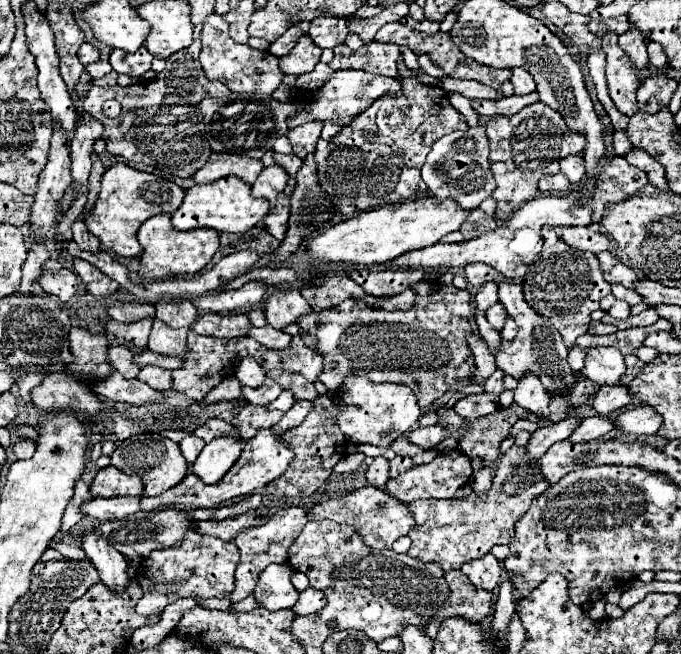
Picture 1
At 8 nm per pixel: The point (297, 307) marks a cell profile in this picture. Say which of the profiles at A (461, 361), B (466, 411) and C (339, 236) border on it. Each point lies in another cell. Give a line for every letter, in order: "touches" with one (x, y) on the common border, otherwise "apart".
A: touches (304, 315)
B: apart
C: apart

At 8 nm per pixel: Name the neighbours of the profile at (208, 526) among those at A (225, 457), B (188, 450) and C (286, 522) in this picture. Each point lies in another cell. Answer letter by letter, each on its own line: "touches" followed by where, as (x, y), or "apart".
A: apart
B: apart
C: touches (244, 529)

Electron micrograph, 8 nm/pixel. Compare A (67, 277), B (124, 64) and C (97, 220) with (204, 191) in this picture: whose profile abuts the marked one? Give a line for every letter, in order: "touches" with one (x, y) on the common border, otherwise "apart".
A: apart
B: apart
C: touches (180, 204)

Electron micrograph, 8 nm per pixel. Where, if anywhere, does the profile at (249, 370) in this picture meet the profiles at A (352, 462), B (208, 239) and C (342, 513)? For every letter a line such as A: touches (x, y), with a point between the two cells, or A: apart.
A: apart
B: apart
C: apart

